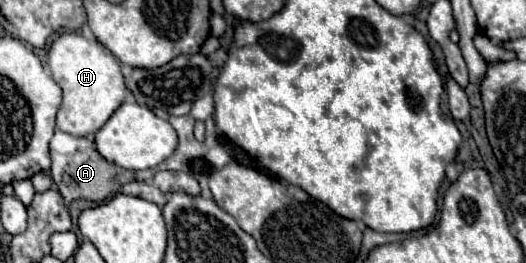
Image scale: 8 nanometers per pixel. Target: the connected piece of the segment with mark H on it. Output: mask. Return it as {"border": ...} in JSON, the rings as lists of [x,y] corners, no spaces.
{"border":[[[64,32],[52,42],[48,66],[54,82],[62,88],[62,104],[56,116],[56,126],[62,132],[94,136],[128,94],[118,60],[98,40],[88,40],[80,32]]]}

